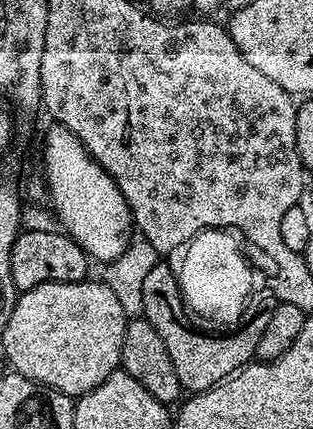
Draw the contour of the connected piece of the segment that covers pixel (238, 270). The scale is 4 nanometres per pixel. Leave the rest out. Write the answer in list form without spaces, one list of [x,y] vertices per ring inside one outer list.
[[[204,228],[193,233],[187,244],[182,244],[175,252],[169,253],[170,269],[174,272],[183,303],[191,315],[196,314],[216,324],[230,324],[226,326],[237,325],[243,319],[242,307],[249,302],[250,295],[254,292],[254,268],[237,239],[239,237],[233,231],[225,228]]]

